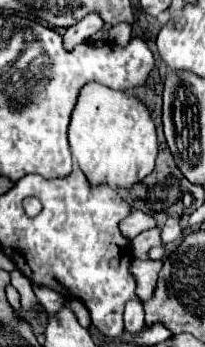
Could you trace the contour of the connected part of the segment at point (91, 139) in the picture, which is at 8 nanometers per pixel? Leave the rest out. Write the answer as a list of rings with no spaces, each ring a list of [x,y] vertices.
[[[99,82],[81,86],[69,122],[73,158],[93,184],[129,188],[141,182],[155,166],[159,142],[149,110],[141,100],[123,90],[111,90]]]

